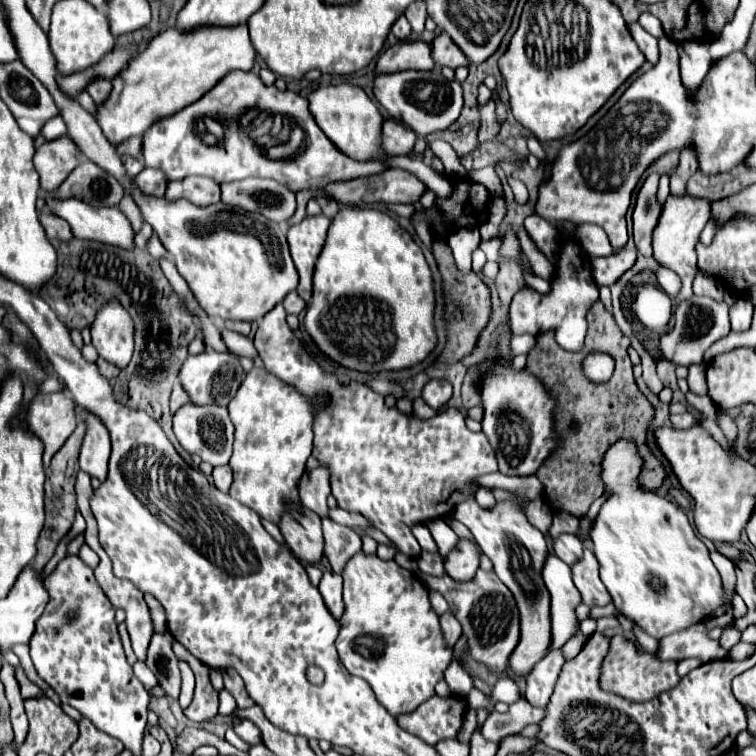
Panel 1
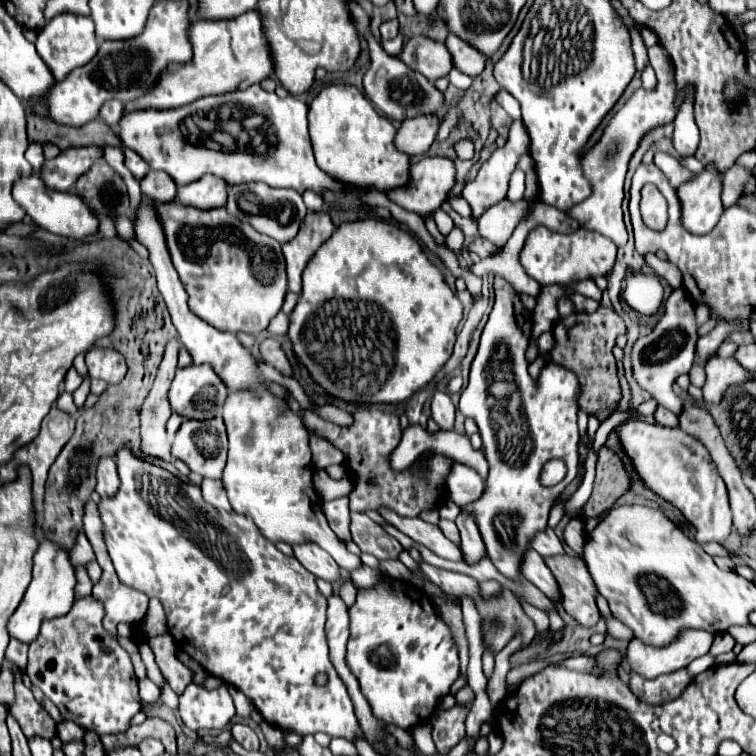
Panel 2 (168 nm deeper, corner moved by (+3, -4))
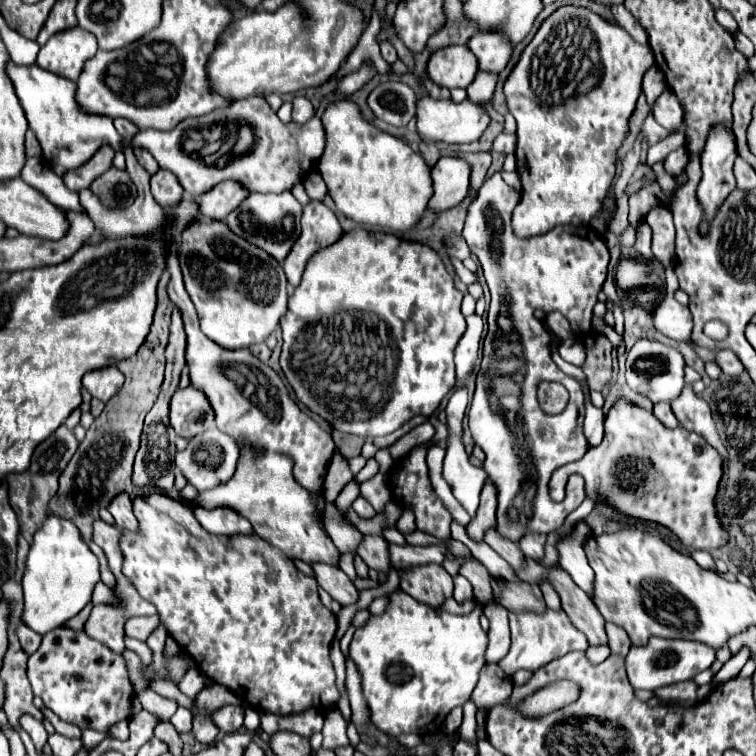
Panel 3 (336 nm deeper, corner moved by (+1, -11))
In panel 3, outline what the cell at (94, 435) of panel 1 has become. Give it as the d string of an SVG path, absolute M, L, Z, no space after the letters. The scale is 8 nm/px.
M119 494L111 504L109 504L109 512L113 514L115 522L119 524L119 528L131 530L131 532L139 532L139 524L137 518L133 516L133 506L127 494Z

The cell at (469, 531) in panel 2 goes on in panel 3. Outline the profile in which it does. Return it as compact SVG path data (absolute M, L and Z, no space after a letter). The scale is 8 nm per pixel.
M485 484L483 492L481 492L481 506L477 510L477 516L471 520L471 524L467 526L469 534L473 540L483 540L483 534L489 526L495 524L495 512L497 512L497 488L493 488L493 484Z

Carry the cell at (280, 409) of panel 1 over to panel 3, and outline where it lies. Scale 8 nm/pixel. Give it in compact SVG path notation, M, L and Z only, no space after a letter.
M241 448L237 472L233 478L213 490L199 492L199 496L191 502L193 508L215 508L227 506L243 514L251 524L257 536L283 550L293 560L303 560L307 564L325 562L337 566L339 552L331 538L321 530L315 516L315 506L311 494L297 484L293 478L293 460L283 454L257 454L249 448Z

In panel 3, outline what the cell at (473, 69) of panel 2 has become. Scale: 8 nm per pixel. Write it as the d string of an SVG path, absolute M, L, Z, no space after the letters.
M485 32L485 34L475 34L467 46L479 60L479 70L489 70L489 72L501 72L507 62L511 60L513 46L509 44L505 34L499 32Z

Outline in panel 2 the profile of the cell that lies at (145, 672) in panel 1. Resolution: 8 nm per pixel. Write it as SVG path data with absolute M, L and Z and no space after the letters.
M141 679L139 681L139 695L141 695L143 703L153 703L153 701L159 699L159 689L157 689L157 685L153 681Z

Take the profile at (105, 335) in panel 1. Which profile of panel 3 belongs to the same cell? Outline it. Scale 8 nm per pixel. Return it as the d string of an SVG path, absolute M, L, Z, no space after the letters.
M107 366L101 370L87 372L83 378L83 386L93 398L99 398L101 402L111 400L125 382L125 376L117 370L117 366Z

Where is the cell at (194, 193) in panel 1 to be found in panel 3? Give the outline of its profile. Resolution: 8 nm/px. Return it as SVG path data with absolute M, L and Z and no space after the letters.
M225 180L199 196L201 214L213 220L225 220L225 216L245 200L245 196L249 196L249 190L243 184L239 186L235 180Z

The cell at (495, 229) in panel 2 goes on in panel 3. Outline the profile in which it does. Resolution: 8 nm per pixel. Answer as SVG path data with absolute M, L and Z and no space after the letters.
M563 6L557 12L553 12L539 28L539 32L535 34L535 38L531 40L531 44L523 50L521 60L517 62L517 66L513 68L511 76L505 82L505 96L507 96L507 104L509 104L509 112L515 116L517 120L517 172L521 176L521 202L517 204L517 208L513 210L513 232L517 232L519 238L531 238L537 236L541 232L549 232L555 226L563 226L563 224L573 224L573 226L581 226L581 224L589 224L591 218L601 212L603 202L607 198L607 192L615 180L615 168L617 168L617 150L621 148L627 132L629 132L629 118L635 110L637 98L641 94L641 80L643 74L655 64L653 52L649 46L641 46L637 44L621 26L617 24L609 24L603 18L599 18L597 14L585 10L585 8L575 8L575 6Z

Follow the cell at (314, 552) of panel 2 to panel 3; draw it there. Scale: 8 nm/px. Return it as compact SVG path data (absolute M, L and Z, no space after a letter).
M313 564L315 570L315 578L319 582L321 588L325 588L333 600L337 600L341 606L351 606L359 600L359 592L353 586L353 582L347 578L347 574L331 564Z

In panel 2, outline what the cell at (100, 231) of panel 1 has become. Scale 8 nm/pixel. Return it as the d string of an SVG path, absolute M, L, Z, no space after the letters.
M39 175L23 177L13 185L13 199L25 209L25 213L33 219L35 225L47 229L55 235L67 239L85 239L87 235L95 235L99 231L99 215L91 211L85 201L73 193L61 193L55 189L47 189Z

